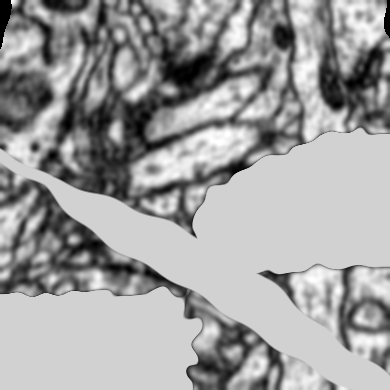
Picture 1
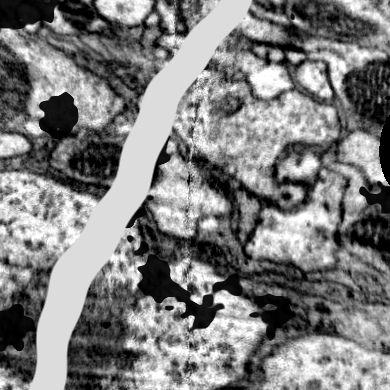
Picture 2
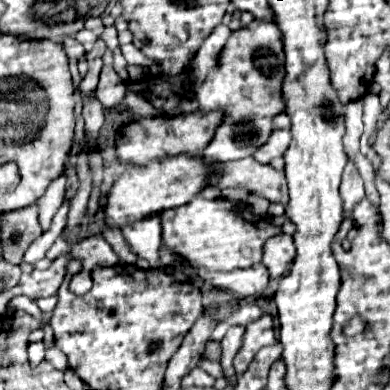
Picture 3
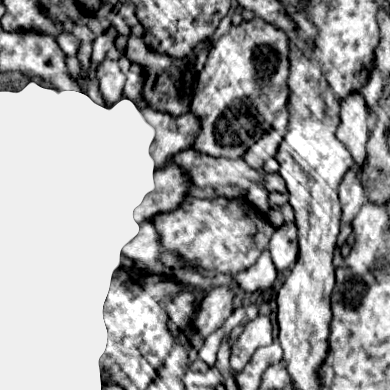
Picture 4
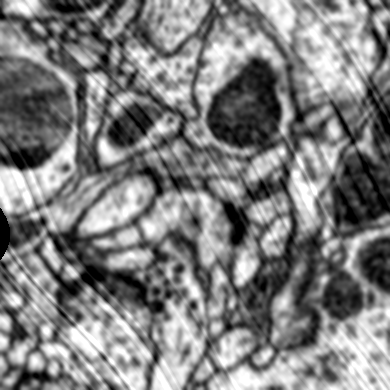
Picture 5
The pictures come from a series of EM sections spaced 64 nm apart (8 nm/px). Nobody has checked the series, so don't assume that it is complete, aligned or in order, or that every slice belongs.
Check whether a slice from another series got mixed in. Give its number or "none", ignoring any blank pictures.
2

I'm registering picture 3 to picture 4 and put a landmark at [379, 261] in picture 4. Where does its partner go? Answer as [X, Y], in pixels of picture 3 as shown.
[382, 258]

